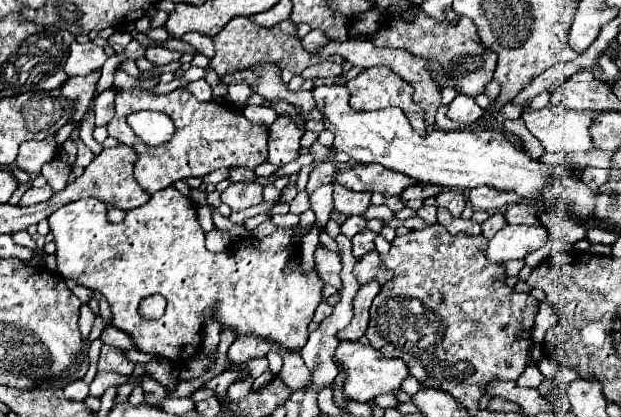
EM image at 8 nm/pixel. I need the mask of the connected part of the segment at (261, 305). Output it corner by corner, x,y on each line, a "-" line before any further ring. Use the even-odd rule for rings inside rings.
174,186
154,192
146,204
146,212
144,206
126,212
142,214
142,218
126,218
128,222
110,224
106,216
98,214
106,214
106,204
96,198
82,198
58,208
48,218
56,242
58,272
90,290
100,290
110,304
112,326
126,332
140,352
174,362
190,360
196,356
196,350
188,352
186,348
200,348
200,330
208,318
218,320
222,328
234,330
236,336
250,334
266,338
288,352
300,352
306,344
308,324
322,300
324,282
316,270
302,270
296,246
316,222
308,228
300,224
278,228
262,240
246,236
236,242
234,254
212,254
204,246
204,230
198,224
196,206
190,198
174,190
-
290,262
296,264
286,274
-
152,294
162,294
168,306
162,318
144,320
138,314
138,306
140,300

